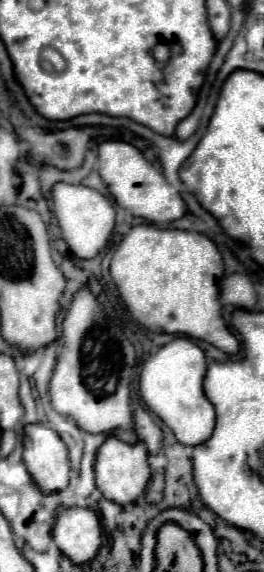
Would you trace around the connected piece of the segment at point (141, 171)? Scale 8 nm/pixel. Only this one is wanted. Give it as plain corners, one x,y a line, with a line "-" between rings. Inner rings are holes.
106,140
98,148
98,162
100,162
98,172
104,184
108,186
110,194
114,196
116,204
130,210
134,216
146,218
148,222
154,224
168,224
186,214
186,204
180,192
166,182
164,174
156,170
136,146
120,140

